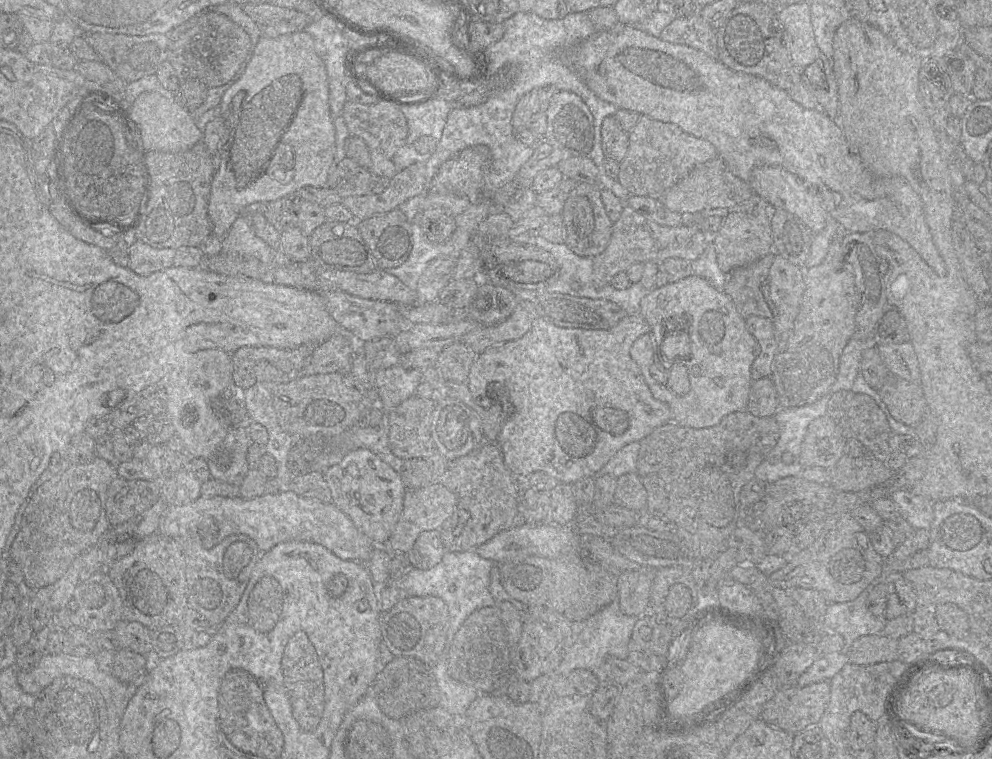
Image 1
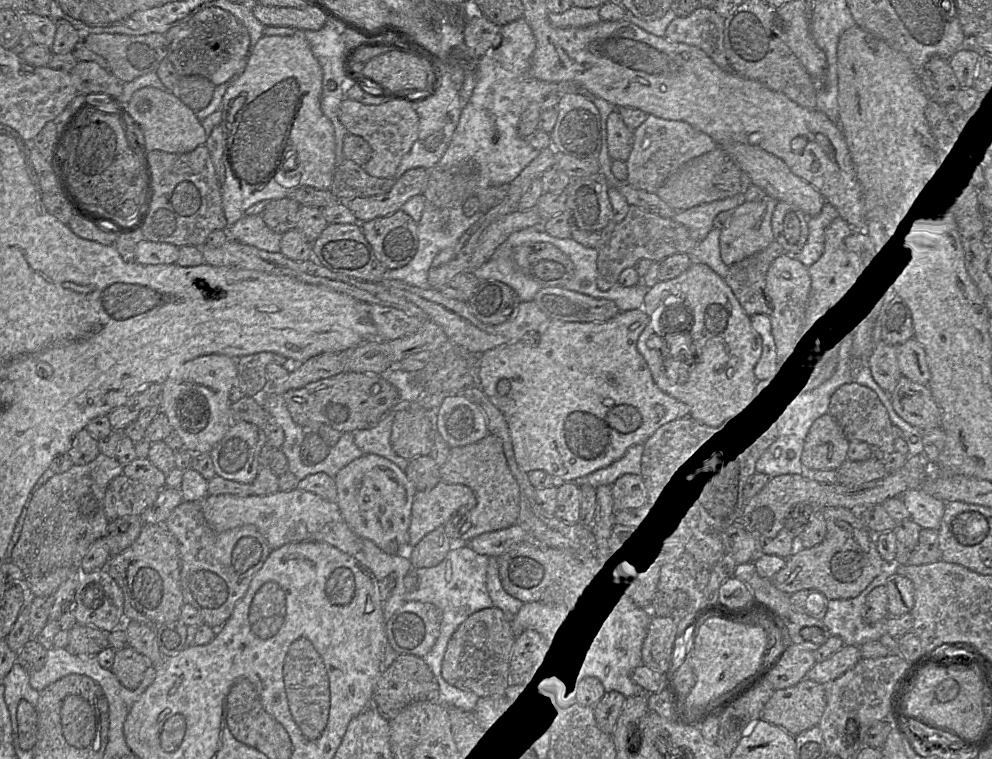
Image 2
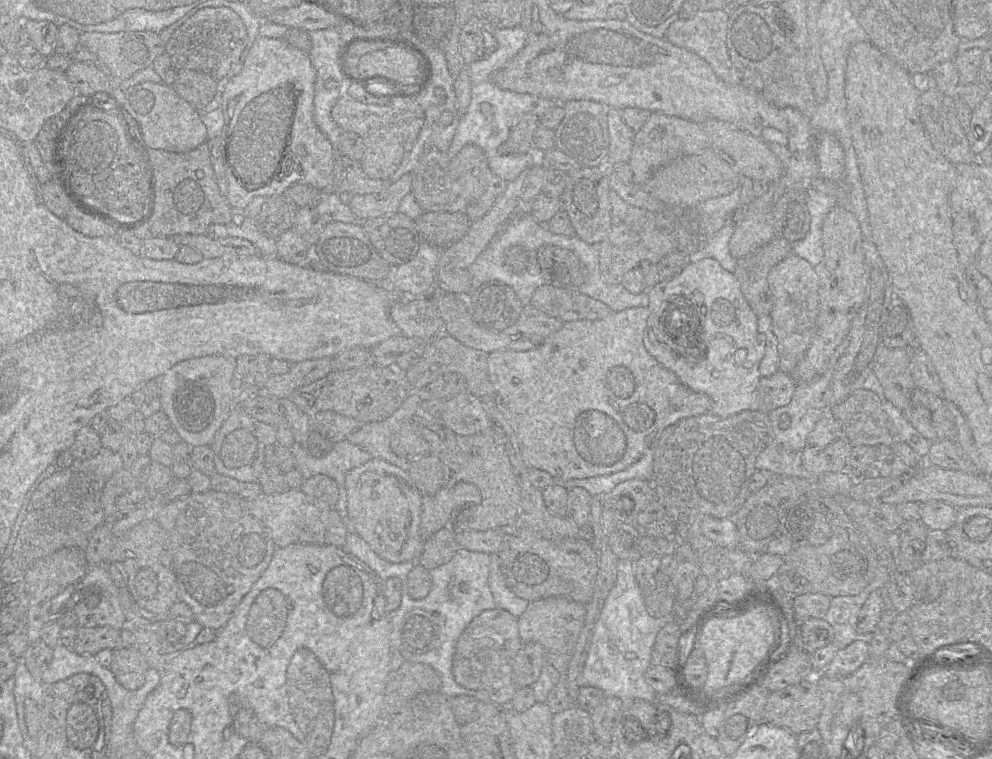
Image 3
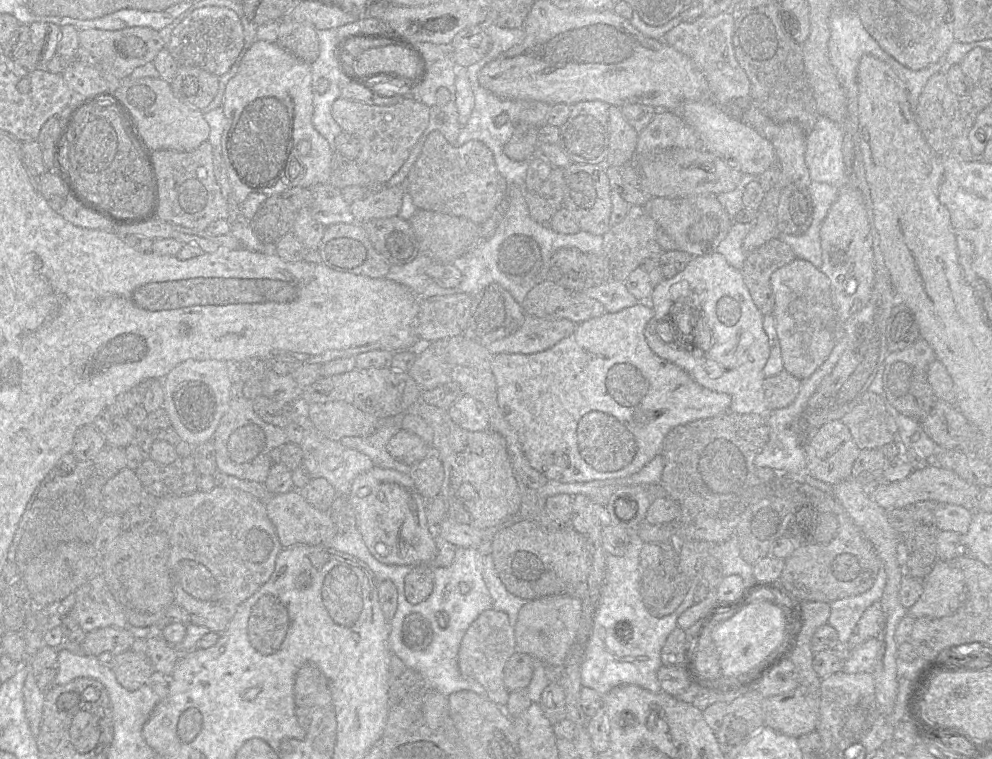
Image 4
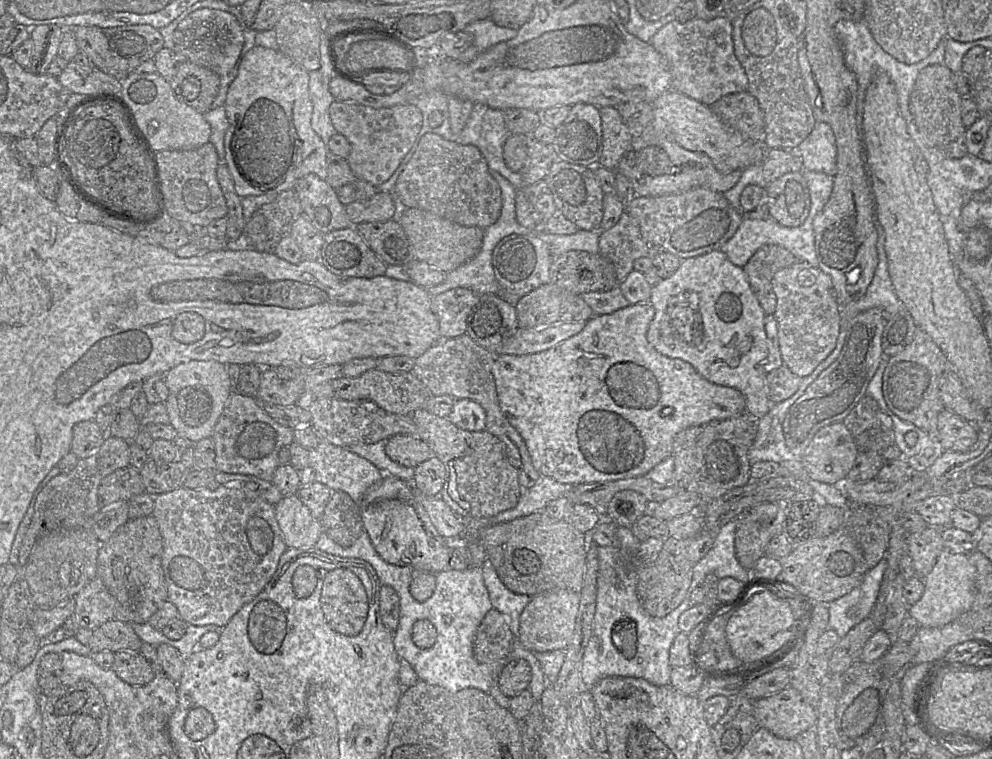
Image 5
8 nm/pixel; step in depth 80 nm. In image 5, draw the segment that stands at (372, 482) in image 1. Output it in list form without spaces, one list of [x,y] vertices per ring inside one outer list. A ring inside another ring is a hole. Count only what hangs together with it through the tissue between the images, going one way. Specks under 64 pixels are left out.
[[[385,474],[364,495],[359,506],[364,531],[387,563],[437,574],[450,569],[453,542],[444,539],[431,523],[409,482]]]

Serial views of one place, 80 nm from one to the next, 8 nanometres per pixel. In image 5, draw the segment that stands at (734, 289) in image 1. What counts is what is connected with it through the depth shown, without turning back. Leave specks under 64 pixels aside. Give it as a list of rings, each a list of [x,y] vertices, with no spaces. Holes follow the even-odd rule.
[[[766,244],[760,247],[743,267],[750,287],[765,314],[773,315],[776,309],[776,296],[772,289],[774,274],[796,261],[795,256],[786,248]]]

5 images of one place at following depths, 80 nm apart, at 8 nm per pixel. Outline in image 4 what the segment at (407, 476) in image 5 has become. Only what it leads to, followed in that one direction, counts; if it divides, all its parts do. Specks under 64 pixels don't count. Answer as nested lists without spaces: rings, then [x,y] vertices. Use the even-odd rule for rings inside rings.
[[[396,415],[381,421],[386,421],[373,434],[364,437],[344,437],[340,442],[348,447],[366,454],[374,466],[393,469],[404,474],[411,471],[411,466],[396,460],[387,449],[389,440],[401,429],[401,417]]]

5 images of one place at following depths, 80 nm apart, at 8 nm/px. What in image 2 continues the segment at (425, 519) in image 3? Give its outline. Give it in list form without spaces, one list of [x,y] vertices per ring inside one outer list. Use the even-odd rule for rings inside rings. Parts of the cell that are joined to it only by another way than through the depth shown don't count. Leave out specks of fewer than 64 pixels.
[[[438,483],[429,491],[417,491],[411,511],[409,549],[424,536],[443,527],[459,510],[471,510],[477,504],[473,490],[462,484]]]

